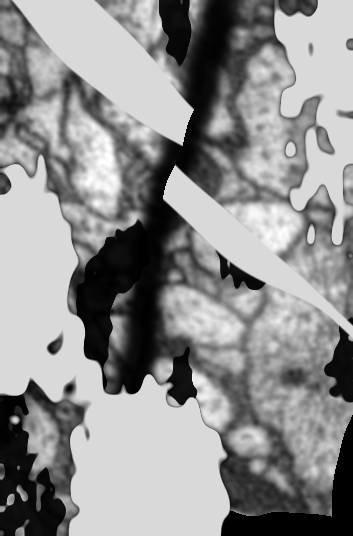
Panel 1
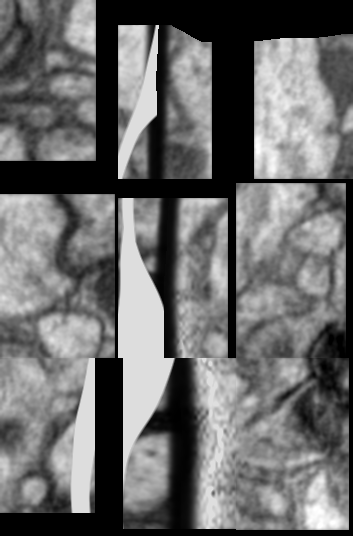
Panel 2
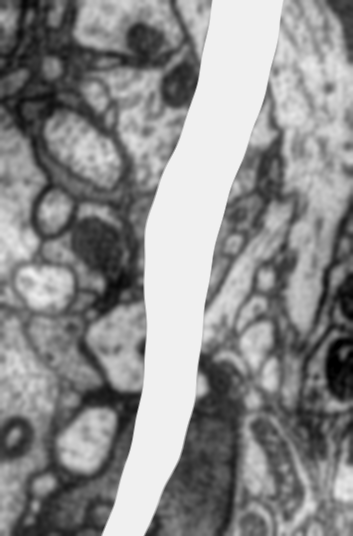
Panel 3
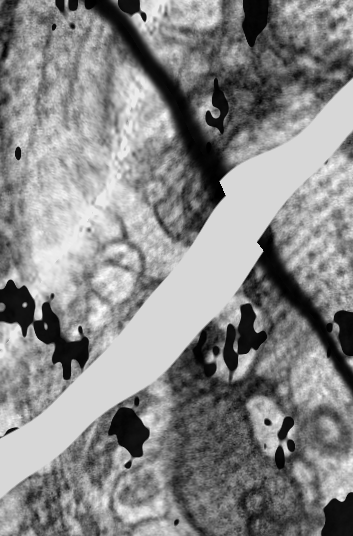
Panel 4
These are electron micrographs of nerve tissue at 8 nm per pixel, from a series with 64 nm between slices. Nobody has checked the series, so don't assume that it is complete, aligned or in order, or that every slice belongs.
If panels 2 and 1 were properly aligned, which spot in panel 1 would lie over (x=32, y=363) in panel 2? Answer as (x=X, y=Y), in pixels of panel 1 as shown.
(x=270, y=310)

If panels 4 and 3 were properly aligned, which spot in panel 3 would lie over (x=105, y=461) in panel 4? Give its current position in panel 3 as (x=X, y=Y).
(x=282, y=491)

